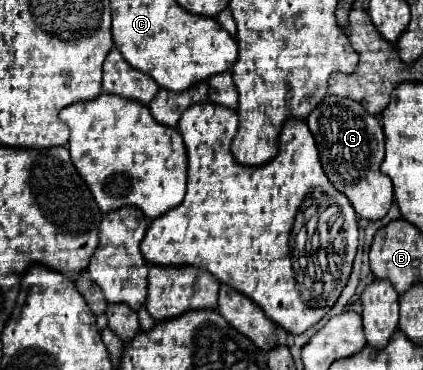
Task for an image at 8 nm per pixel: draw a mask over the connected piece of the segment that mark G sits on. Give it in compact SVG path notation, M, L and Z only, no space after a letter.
M328 94L310 112L306 122L316 140L322 168L334 188L346 194L360 218L382 218L388 212L394 194L390 178L380 172L380 164L384 160L384 132L378 116L368 114L364 106L354 100Z

